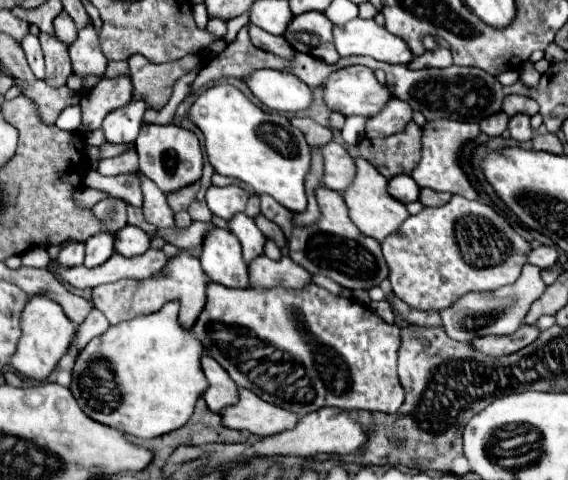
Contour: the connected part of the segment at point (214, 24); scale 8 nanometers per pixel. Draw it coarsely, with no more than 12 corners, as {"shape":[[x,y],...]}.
{"shape":[[210,17],[206,29],[218,39],[226,35],[228,21]]}

